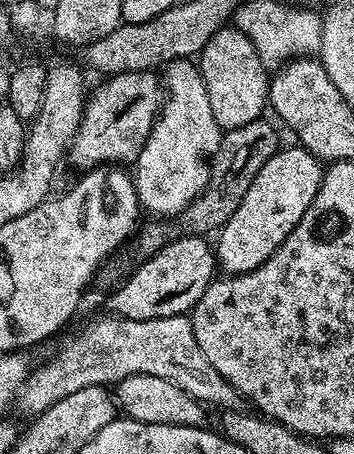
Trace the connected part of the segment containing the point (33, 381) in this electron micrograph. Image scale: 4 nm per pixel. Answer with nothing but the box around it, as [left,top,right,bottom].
[18,315,242,417]

